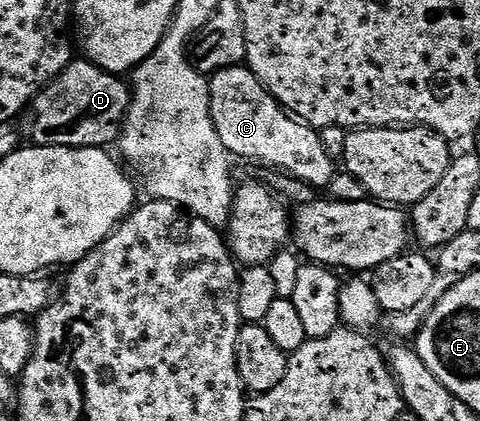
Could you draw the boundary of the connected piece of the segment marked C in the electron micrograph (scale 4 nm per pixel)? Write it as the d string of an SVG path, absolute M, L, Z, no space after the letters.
M245 65L229 67L209 76L210 112L216 137L231 156L275 167L310 187L329 188L336 174L335 156L324 149L321 134L310 124L285 111L270 90Z

